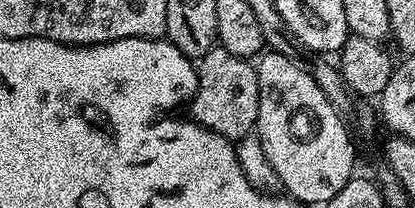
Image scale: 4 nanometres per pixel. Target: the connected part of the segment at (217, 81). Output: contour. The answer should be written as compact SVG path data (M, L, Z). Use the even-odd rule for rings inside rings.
M217 44L196 63L197 90L187 103L188 117L219 136L236 140L254 133L259 112L259 80L252 61L231 56Z

